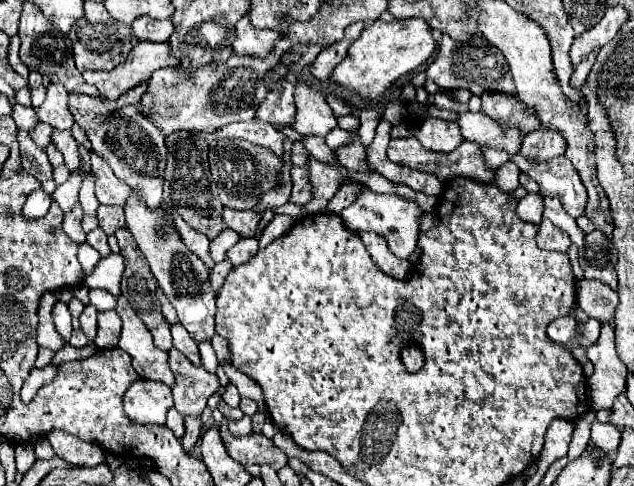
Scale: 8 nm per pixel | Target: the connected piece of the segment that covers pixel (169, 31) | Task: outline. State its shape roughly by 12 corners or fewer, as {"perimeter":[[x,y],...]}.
{"perimeter":[[171,19],[133,21],[137,39],[163,43],[173,35]]}

